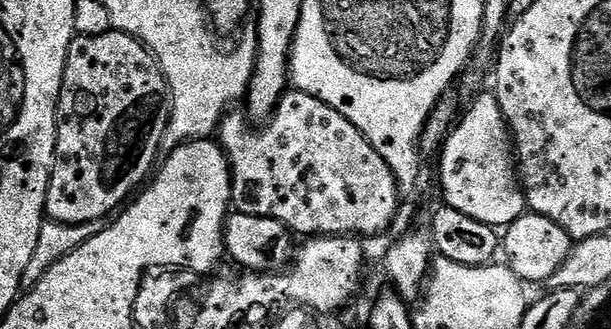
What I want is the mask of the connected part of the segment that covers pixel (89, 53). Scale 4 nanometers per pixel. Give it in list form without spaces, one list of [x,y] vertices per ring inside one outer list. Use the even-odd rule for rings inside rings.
[[[114,30],[102,35],[74,37],[57,102],[57,144],[45,198],[46,216],[60,223],[86,223],[104,220],[105,215],[112,216],[150,178],[162,154],[161,142],[169,124],[170,106],[169,82],[165,80],[163,69],[138,39]]]

